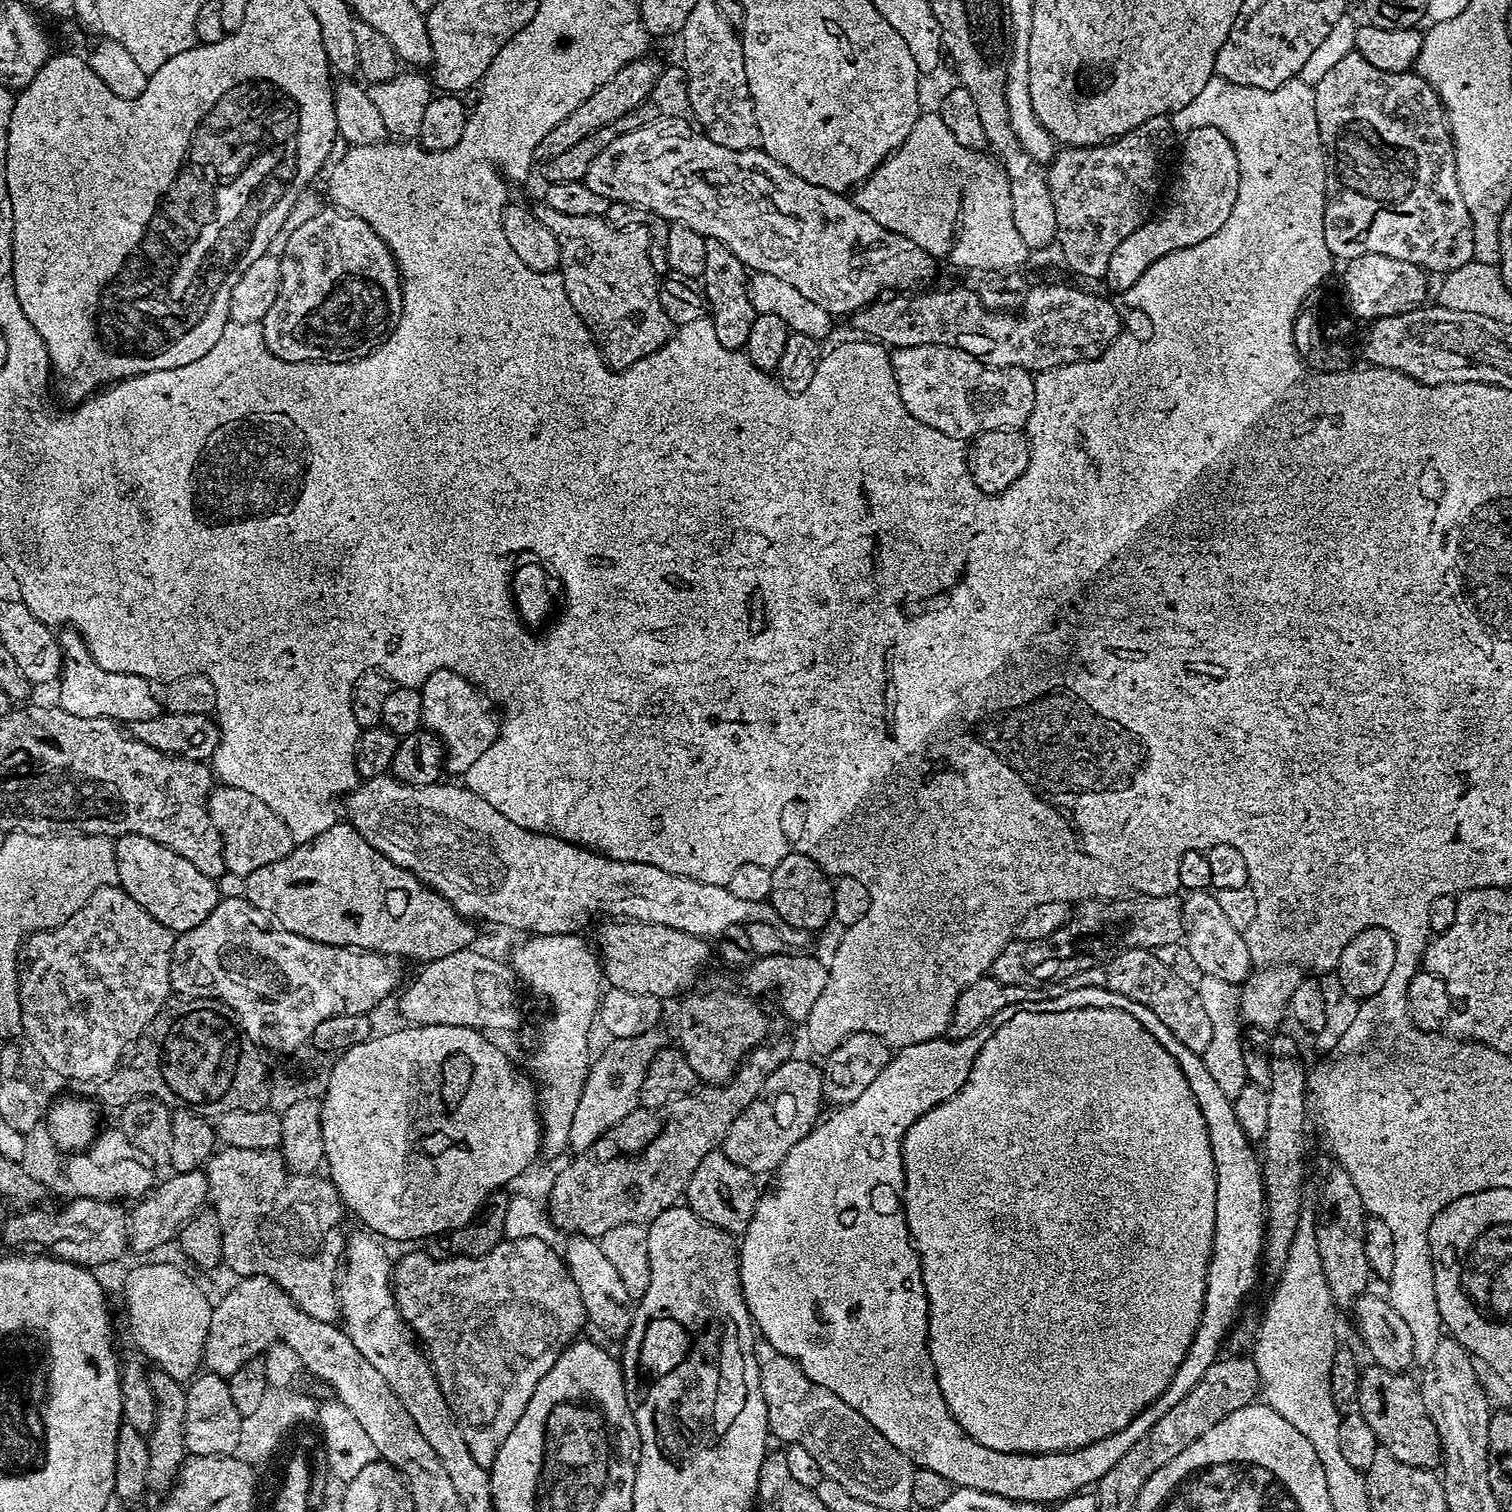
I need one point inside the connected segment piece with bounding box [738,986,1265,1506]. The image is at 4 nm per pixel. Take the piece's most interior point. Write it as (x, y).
(829, 1274)

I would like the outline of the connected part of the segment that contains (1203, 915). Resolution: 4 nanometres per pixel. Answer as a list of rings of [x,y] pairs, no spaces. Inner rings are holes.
[[[1211,891],[1189,892],[1180,905],[1184,935],[1182,944],[1188,947],[1188,956],[1198,971],[1205,977],[1231,984],[1243,984],[1252,969],[1248,947],[1244,942],[1241,929],[1230,926],[1226,914],[1218,907],[1215,895]]]

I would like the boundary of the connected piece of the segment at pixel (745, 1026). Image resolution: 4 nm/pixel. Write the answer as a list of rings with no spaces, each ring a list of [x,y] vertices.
[[[695,992],[679,1001],[680,1013],[676,1016],[676,1036],[680,1039],[678,1047],[686,1062],[690,1062],[690,1070],[694,1070],[697,1081],[708,1086],[726,1084],[745,1056],[769,1039],[768,1020],[758,1005],[751,1004],[756,1002],[747,995]]]

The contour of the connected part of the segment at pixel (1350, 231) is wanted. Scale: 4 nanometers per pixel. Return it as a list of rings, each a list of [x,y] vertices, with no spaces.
[[[1353,50],[1335,64],[1312,89],[1314,94],[1314,110],[1318,118],[1318,134],[1324,147],[1324,169],[1326,170],[1326,190],[1324,191],[1324,209],[1322,211],[1322,235],[1326,238],[1326,246],[1333,258],[1347,262],[1362,254],[1386,254],[1386,258],[1402,258],[1402,262],[1414,262],[1414,266],[1423,268],[1429,274],[1447,274],[1467,268],[1473,263],[1474,230],[1470,222],[1470,210],[1462,200],[1454,158],[1454,146],[1449,132],[1449,124],[1445,120],[1445,111],[1441,107],[1440,96],[1415,71],[1391,72],[1377,70],[1370,66],[1366,58],[1362,58]]]

